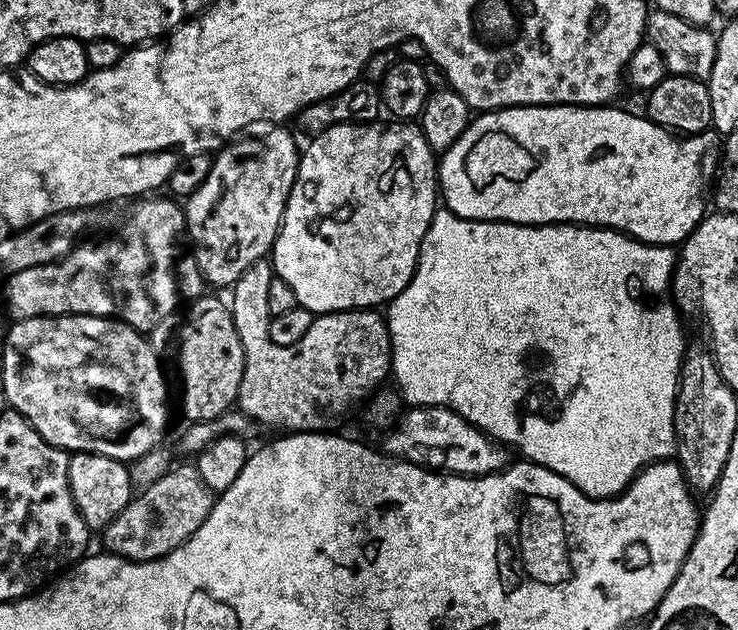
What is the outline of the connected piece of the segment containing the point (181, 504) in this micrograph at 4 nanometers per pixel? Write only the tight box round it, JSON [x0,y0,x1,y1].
[102,463,214,560]

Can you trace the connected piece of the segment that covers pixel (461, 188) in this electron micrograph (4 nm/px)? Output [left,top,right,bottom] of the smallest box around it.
[438,104,722,246]

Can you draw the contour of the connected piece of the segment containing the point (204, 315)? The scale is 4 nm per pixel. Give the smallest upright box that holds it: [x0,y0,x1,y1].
[154,295,244,422]

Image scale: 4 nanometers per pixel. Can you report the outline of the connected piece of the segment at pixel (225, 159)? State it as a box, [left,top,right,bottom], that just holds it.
[183,126,301,289]

